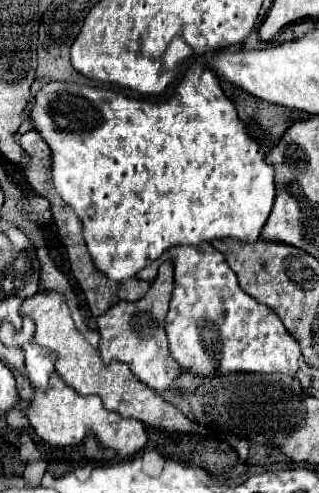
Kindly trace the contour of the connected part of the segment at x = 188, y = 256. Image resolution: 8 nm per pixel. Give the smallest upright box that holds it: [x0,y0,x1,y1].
[138,243,300,391]

